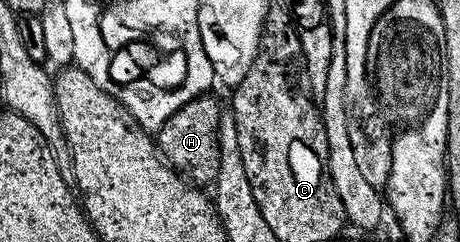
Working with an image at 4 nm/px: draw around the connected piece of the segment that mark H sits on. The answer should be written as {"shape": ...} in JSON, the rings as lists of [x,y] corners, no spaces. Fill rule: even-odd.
{"shape":[[[204,94],[191,99],[170,115],[157,130],[157,145],[160,155],[170,167],[199,186],[214,183],[219,172],[220,148],[218,126],[223,108],[211,94]]]}

